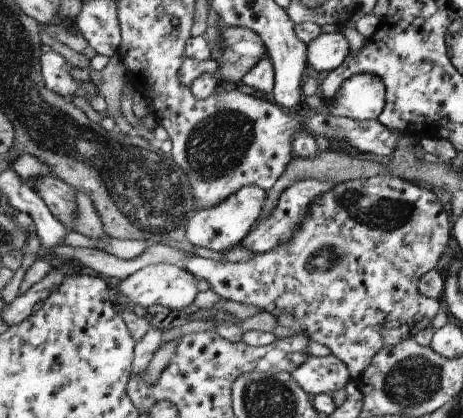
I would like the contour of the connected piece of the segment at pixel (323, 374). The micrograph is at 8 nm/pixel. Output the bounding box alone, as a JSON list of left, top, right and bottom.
[290,354,351,397]

